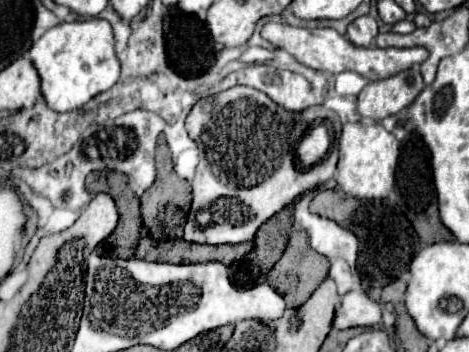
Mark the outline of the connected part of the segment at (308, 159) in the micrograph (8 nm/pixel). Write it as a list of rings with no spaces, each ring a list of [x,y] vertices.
[[[318,124],[306,132],[306,136],[296,144],[294,158],[298,168],[306,170],[320,162],[328,152],[328,130],[324,124]]]

